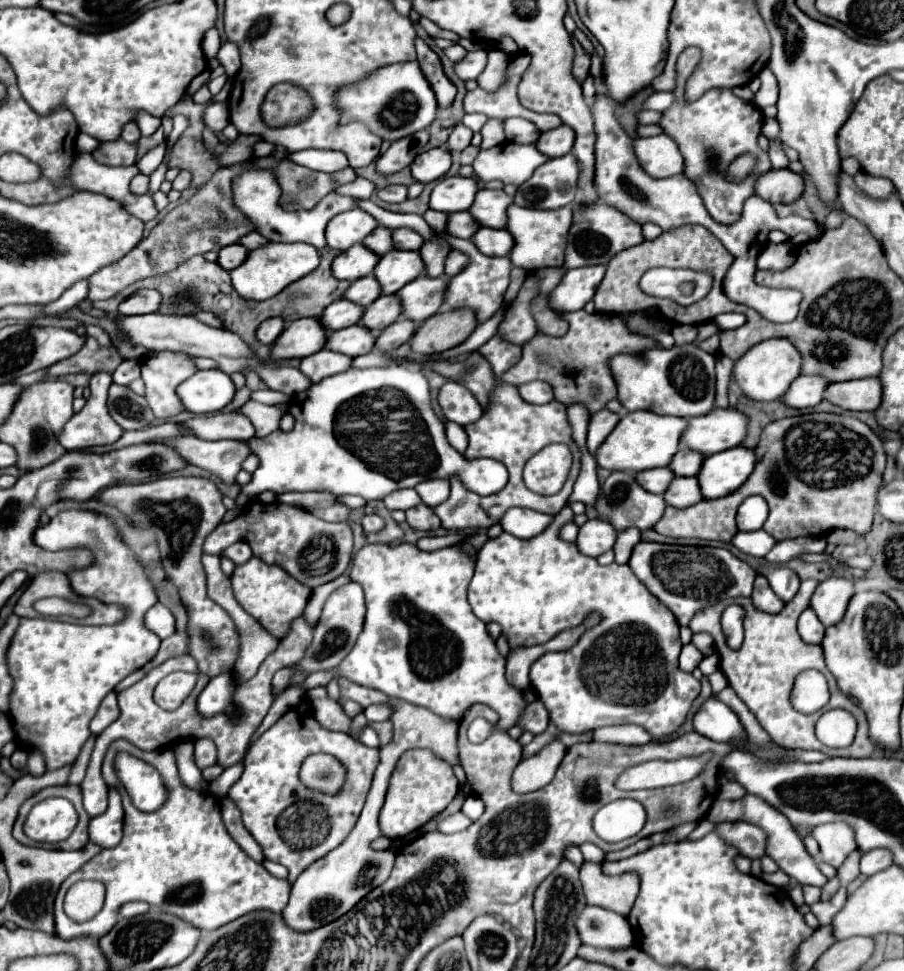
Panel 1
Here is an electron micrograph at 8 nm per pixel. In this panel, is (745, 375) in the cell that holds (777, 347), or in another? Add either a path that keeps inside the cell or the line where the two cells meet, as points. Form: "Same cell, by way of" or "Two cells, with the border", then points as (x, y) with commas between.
Same cell, by way of (764, 367)

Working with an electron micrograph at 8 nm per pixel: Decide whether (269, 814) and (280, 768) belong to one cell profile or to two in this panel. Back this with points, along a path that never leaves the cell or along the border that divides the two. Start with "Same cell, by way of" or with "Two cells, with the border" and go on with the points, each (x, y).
Same cell, by way of (273, 791)

